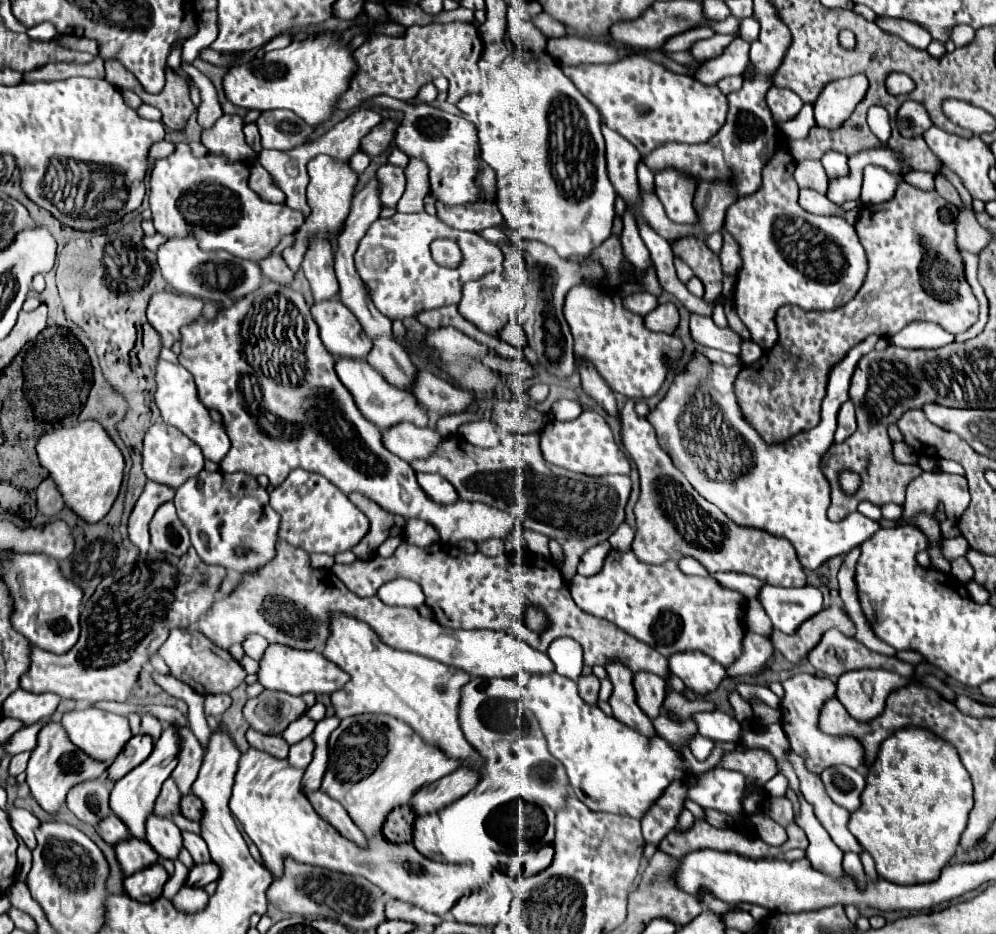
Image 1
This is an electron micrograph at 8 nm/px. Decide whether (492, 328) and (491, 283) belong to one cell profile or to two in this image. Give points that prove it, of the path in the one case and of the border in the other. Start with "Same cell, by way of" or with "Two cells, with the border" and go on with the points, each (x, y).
Same cell, by way of (485, 306), (484, 288)

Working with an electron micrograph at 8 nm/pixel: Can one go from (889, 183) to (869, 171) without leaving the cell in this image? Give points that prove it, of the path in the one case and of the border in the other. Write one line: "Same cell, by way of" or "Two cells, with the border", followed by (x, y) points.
Same cell, by way of (879, 178)

